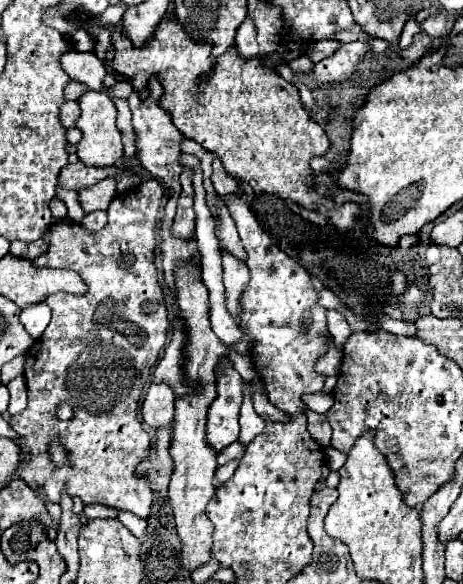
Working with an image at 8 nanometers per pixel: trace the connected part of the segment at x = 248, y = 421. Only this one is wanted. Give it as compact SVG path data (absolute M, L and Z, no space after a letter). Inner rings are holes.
M243 382L243 402L240 408L240 444L246 448L250 444L250 440L262 432L262 428L266 426L266 422L256 414L253 402L252 393L250 391L251 383Z

